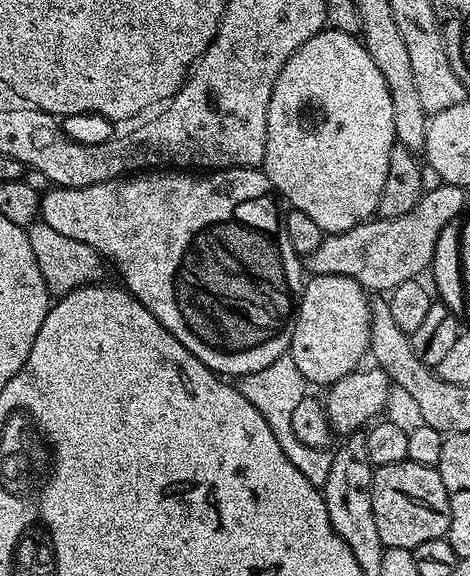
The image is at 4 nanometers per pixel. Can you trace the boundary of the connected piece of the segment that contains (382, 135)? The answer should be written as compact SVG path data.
M327 27L325 30L317 32L312 38L308 38L308 42L304 42L304 46L300 46L300 50L296 50L292 54L292 58L288 58L288 62L284 62L284 66L276 78L276 86L272 86L272 98L268 102L266 159L264 161L266 177L270 179L270 185L274 187L275 193L285 203L287 200L290 208L298 208L304 214L308 214L308 218L312 218L312 222L316 222L316 226L320 226L323 233L326 234L352 230L352 226L362 224L377 213L380 190L384 190L384 177L388 174L388 154L396 143L392 126L392 98L388 94L384 74L380 74L376 62L369 59L368 50L362 45L358 36L349 36L340 30Z

